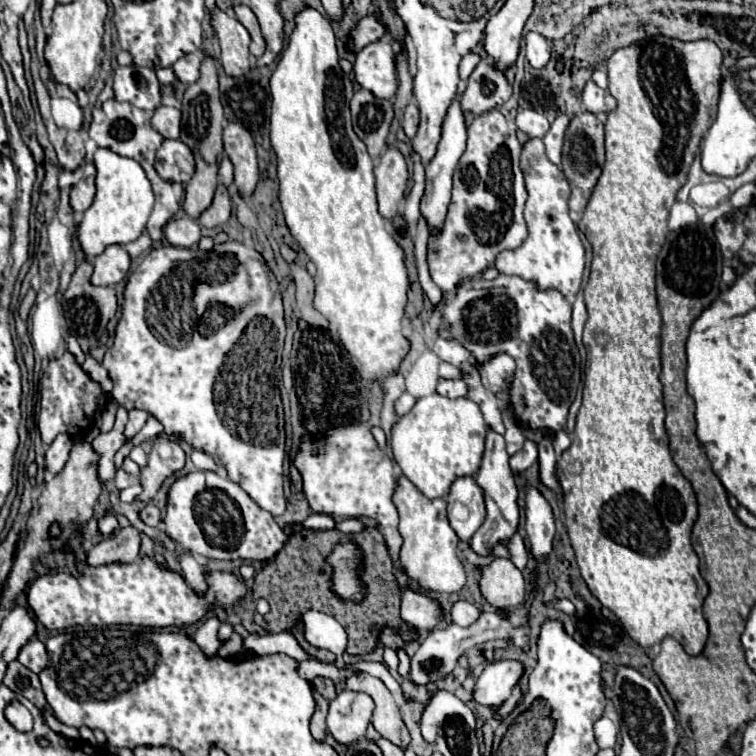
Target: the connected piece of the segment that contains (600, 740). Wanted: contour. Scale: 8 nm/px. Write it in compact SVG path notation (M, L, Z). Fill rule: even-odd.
M603 715L597 723L595 723L595 741L601 749L607 749L607 747L615 747L617 743L617 737L619 733L619 725L614 723Z

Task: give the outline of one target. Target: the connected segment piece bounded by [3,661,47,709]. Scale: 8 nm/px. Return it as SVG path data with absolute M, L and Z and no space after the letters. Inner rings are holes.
M13 661L13 663L7 667L7 673L5 673L3 683L5 683L11 691L21 693L23 697L27 697L31 703L35 703L35 707L45 709L47 701L45 701L45 695L43 695L39 677L37 677L33 671L27 671L27 667L23 667L19 661Z

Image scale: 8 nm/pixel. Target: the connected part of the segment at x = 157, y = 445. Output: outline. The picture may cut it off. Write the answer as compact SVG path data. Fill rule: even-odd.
M165 435L157 437L149 453L149 463L147 467L141 469L141 475L139 475L143 493L137 499L149 503L159 491L159 487L165 483L165 479L175 475L183 467L185 467L185 453L179 447L179 443Z

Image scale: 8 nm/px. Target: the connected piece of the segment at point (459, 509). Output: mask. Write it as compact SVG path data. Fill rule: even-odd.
M459 477L447 495L447 519L461 541L469 541L485 515L483 491L473 477Z

